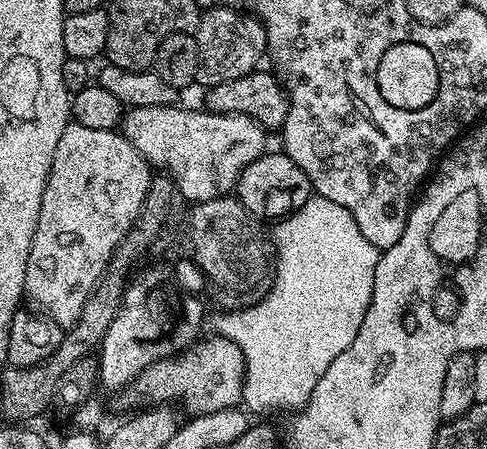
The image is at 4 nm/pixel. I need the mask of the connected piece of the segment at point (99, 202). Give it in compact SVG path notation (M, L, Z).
M69 121L66 132L62 132L58 139L54 164L42 196L42 208L38 212L38 228L26 260L24 293L29 299L32 297L41 306L37 307L52 321L65 328L76 325L92 289L100 283L112 254L136 223L153 177L146 159L123 133L102 128L82 128L82 124Z

